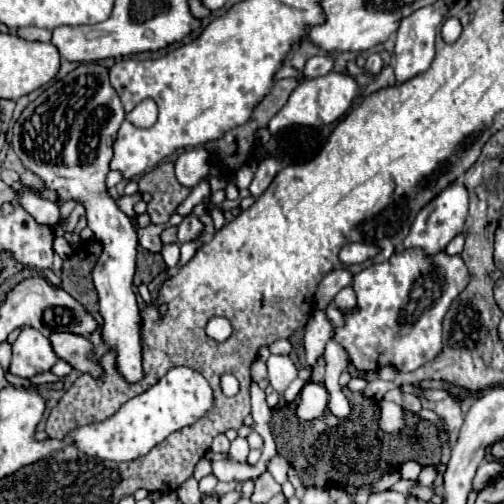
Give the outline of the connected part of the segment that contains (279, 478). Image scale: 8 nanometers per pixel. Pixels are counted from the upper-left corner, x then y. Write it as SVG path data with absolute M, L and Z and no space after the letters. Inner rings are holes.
M282 456L272 458L272 462L270 462L270 466L268 466L268 470L272 472L272 476L274 476L276 482L280 482L280 484L284 484L284 482L288 480L288 468L290 468L290 464L288 464L288 460L282 458Z

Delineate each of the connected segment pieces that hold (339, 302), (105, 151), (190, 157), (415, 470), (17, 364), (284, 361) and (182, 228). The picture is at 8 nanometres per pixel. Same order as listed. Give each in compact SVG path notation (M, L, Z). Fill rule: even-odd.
M346 286L344 290L340 290L340 292L334 296L334 304L336 304L336 308L342 310L342 312L352 310L352 308L356 306L356 294L354 294L354 290L352 290L350 286Z
M88 62L56 80L34 102L30 102L14 124L12 148L22 164L44 180L44 184L62 200L74 200L84 206L88 228L102 244L102 254L94 266L94 286L98 292L100 314L104 318L102 338L118 354L118 370L128 382L142 380L140 346L140 308L132 292L136 270L136 230L130 218L108 194L106 176L110 172L112 146L126 114L118 92L110 84L108 66Z
M204 148L184 150L174 162L178 182L188 188L194 188L208 174L208 158L210 156Z
M410 460L400 468L402 480L418 480L418 474L420 474L420 464L416 460Z
M24 328L12 346L10 372L20 378L32 378L48 372L56 360L50 340L36 328Z
M272 354L266 360L266 364L268 364L270 386L274 388L274 392L284 394L284 390L290 386L290 382L298 378L298 370L296 370L294 362L288 356Z
M190 214L190 216L184 216L184 220L178 224L178 242L188 242L188 240L194 240L198 234L202 234L202 222L198 220L198 216Z

